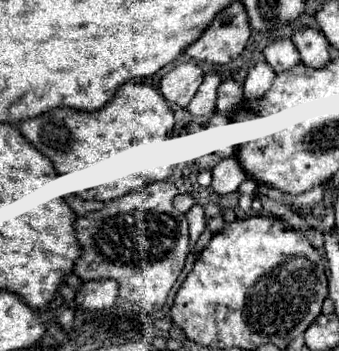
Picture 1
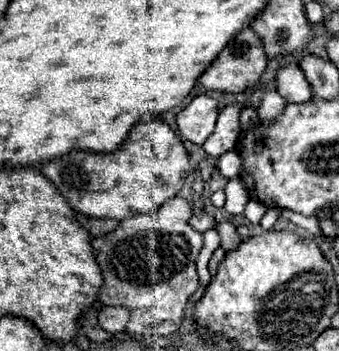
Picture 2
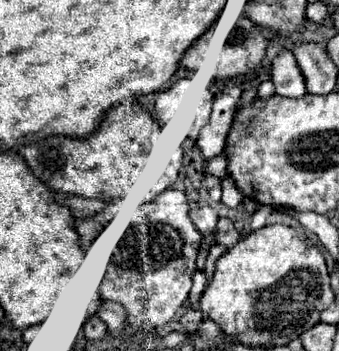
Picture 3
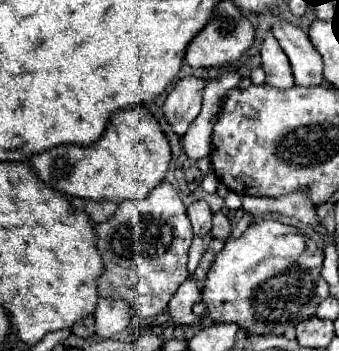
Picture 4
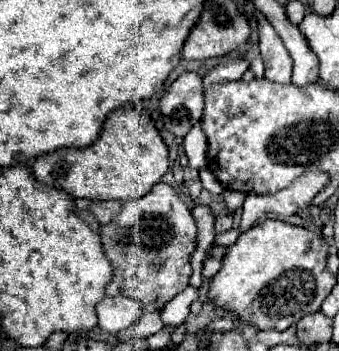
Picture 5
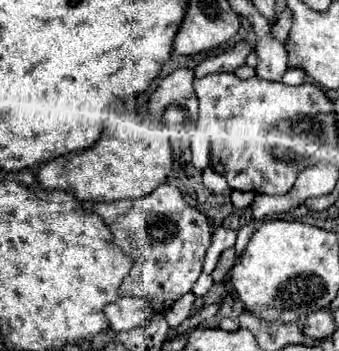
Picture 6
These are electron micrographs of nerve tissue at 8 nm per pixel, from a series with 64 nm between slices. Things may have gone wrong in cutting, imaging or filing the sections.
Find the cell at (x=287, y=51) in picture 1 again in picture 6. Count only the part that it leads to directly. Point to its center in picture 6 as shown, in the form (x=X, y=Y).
(x=272, y=57)

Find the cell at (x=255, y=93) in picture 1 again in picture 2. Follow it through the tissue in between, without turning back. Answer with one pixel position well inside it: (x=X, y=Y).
(x=272, y=109)

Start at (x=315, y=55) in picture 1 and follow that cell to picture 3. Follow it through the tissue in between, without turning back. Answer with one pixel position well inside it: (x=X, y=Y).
(x=322, y=75)

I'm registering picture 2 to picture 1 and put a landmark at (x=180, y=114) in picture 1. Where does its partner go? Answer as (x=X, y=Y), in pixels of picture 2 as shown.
(x=197, y=152)

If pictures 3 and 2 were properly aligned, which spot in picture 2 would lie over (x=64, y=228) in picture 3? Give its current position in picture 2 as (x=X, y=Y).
(x=89, y=247)

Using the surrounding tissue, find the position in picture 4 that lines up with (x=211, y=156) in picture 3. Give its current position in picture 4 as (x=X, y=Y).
(x=202, y=151)

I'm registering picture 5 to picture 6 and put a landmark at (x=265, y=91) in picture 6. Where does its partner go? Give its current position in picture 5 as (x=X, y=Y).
(x=271, y=92)

